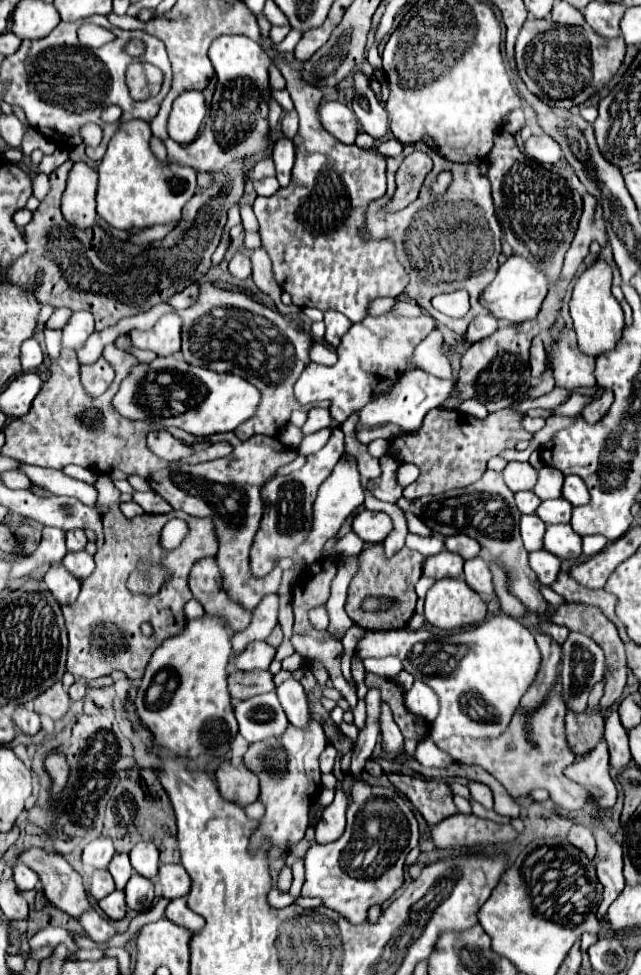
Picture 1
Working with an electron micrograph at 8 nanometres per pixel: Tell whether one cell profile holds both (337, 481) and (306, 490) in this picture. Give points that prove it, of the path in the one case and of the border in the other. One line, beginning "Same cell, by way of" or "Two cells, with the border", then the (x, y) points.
Two cells, with the border (300, 545), (309, 534), (312, 523), (313, 503), (315, 502), (318, 490), (326, 481), (326, 478), (330, 476), (336, 464), (345, 455)

